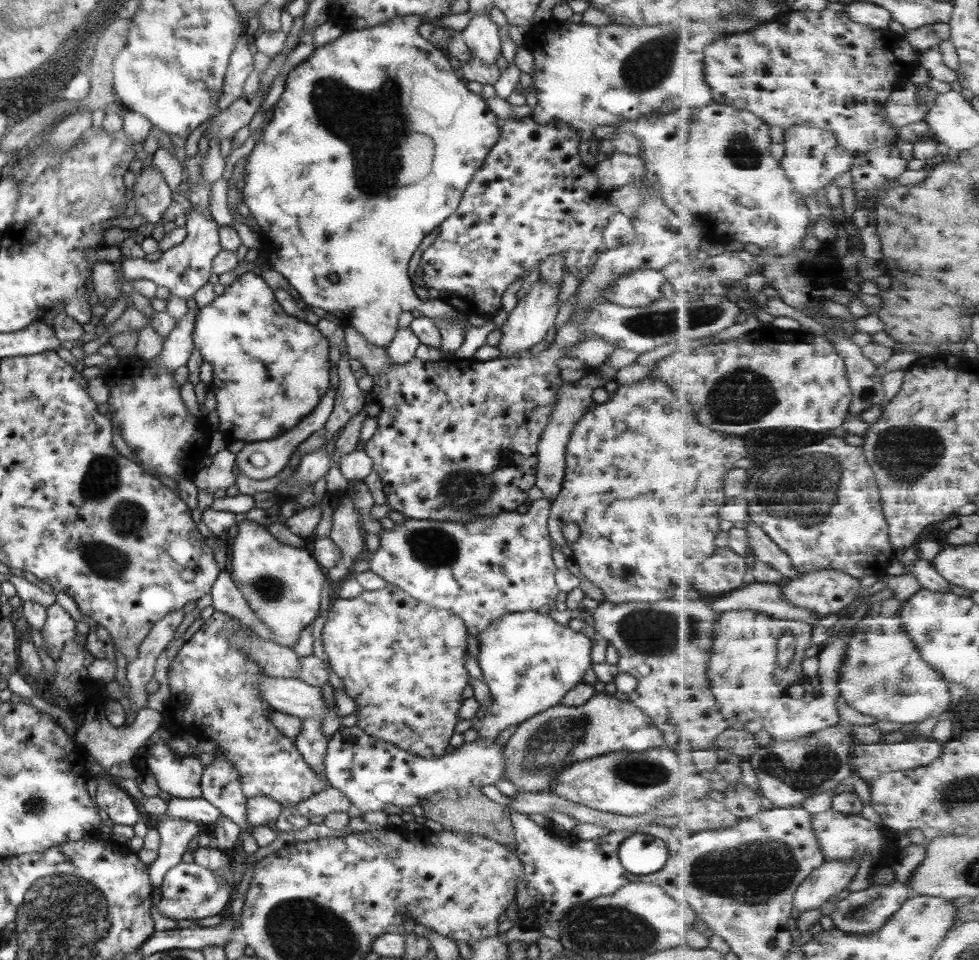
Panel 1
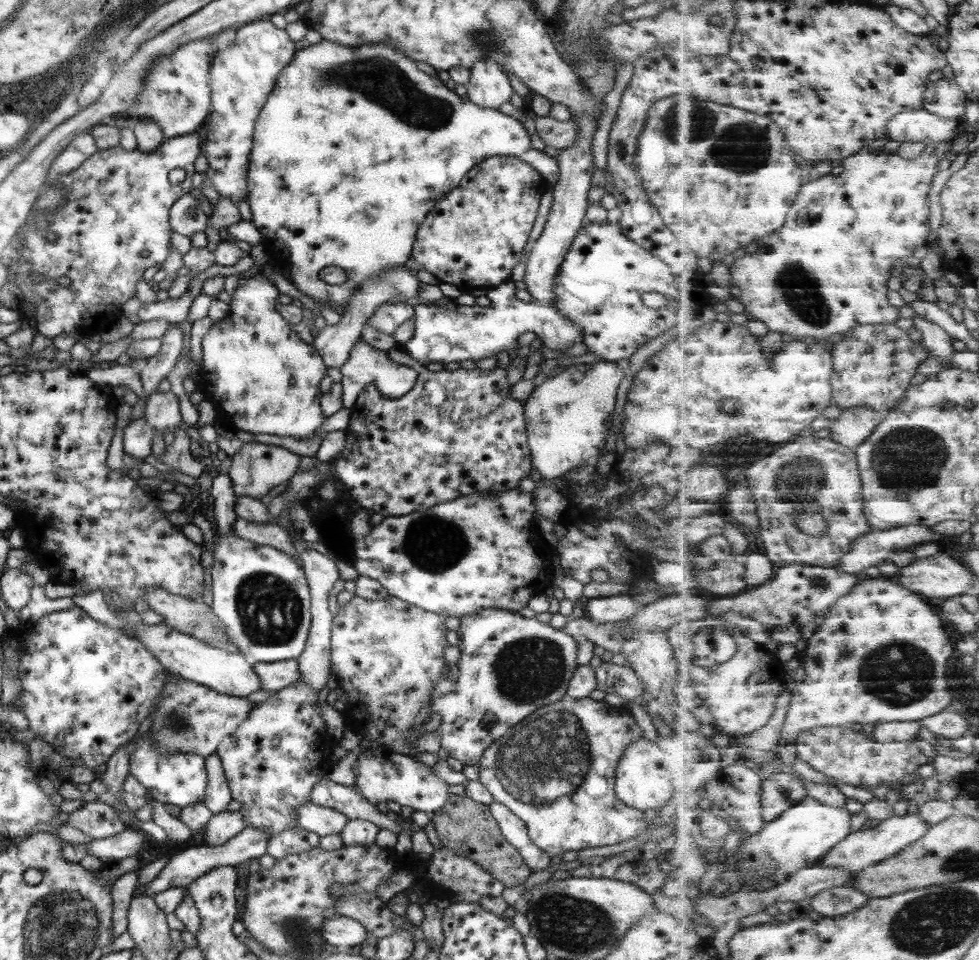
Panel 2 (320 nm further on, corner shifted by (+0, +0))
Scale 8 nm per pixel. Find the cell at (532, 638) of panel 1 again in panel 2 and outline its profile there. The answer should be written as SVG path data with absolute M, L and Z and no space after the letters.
M478 608L460 616L456 633L459 639L458 659L452 665L445 664L445 670L439 672L439 678L432 684L426 708L428 714L439 714L439 725L433 730L439 734L439 746L462 765L473 766L479 762L485 748L503 736L512 724L517 724L537 708L561 699L578 665L577 643L573 637L548 623L496 608Z

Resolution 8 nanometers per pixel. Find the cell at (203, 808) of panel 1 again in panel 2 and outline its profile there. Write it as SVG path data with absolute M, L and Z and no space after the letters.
M126 827L115 836L91 840L84 848L89 856L112 864L127 856L137 856L144 842L145 838L141 832Z

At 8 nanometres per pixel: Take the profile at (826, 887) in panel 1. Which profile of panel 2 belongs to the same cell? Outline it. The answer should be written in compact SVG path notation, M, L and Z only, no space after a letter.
M919 814L893 815L872 828L852 832L824 856L820 865L827 868L845 868L847 872L851 872L851 878L856 879L863 869L899 854L904 848L923 838L929 829L930 824Z

